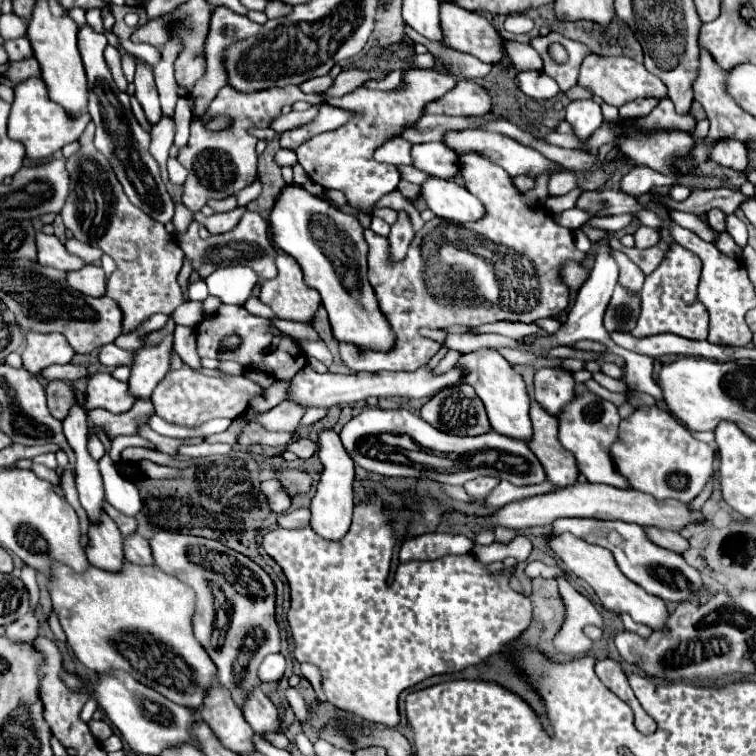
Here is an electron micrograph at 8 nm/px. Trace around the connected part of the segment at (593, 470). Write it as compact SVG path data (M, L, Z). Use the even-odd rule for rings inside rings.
M578 385L574 399L556 415L556 419L558 419L558 441L562 443L566 451L570 451L576 457L578 471L590 483L614 485L618 489L628 487L626 479L616 475L616 467L610 457L610 443L614 443L616 433L618 433L618 423L620 423L620 415L614 403L600 399L588 387Z

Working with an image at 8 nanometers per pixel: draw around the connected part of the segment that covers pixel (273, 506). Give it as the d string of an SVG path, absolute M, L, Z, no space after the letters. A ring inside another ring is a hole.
M270 479L270 481L264 481L264 483L260 485L260 493L266 497L266 503L268 503L270 511L274 511L274 513L284 513L284 511L288 511L290 503L292 503L292 501L288 499L286 491L282 491L282 487L278 487L278 483L274 483L272 479Z

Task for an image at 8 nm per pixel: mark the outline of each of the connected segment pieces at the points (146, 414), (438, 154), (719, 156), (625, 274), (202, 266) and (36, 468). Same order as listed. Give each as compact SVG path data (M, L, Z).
M138 399L134 407L126 413L114 415L106 409L92 409L88 411L88 419L94 425L94 429L102 427L102 431L108 437L118 437L118 435L134 435L142 425L148 425L148 419L154 415L154 405L152 399Z
M444 143L414 145L412 159L414 159L414 167L440 179L452 179L454 175L460 173L456 151Z
M714 143L710 147L710 159L722 167L730 167L738 173L744 173L748 167L748 151L742 143Z
M614 251L614 259L618 259L618 265L620 265L620 279L618 279L618 281L620 281L624 287L628 287L628 290L640 296L640 291L645 281L645 275L640 271L640 267L634 265L634 263L632 263L624 253L620 253L620 251Z
M246 211L240 219L240 223L222 235L210 235L210 239L198 237L198 223L192 221L188 229L182 235L176 235L178 247L184 251L184 257L192 263L192 269L200 275L200 279L206 279L218 265L246 265L256 271L256 275L264 281L276 275L274 267L274 255L276 249L272 241L268 239L268 223L254 211Z
M32 465L32 471L40 477L40 479L46 479L46 481L50 481L50 483L54 483L54 485L60 485L60 477L56 475L56 471L54 469L48 469L48 467L42 467L42 465Z

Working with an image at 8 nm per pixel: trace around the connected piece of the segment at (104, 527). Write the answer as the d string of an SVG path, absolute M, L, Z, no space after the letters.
M104 513L96 523L88 527L88 547L86 557L92 565L106 571L120 571L124 551L122 551L122 533L116 523Z

